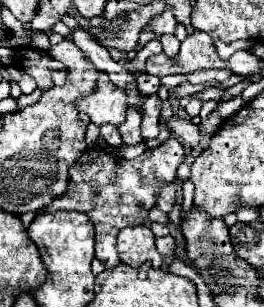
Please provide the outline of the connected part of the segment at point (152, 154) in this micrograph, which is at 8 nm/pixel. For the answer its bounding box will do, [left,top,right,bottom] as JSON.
[47,137,185,269]

